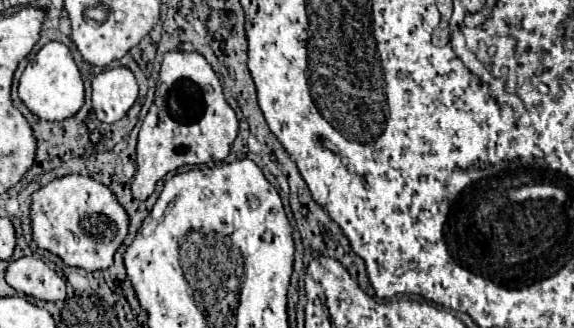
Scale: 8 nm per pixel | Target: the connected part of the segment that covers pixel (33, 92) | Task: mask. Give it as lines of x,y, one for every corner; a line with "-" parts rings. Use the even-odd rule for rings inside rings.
47,42
23,70
19,80
23,104
43,120
65,120
83,106
83,80
71,50
63,42

